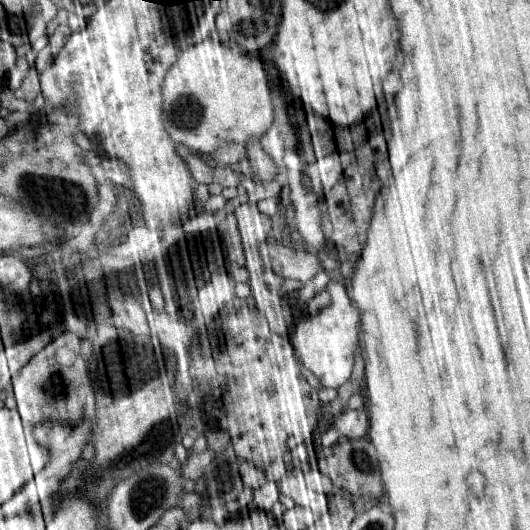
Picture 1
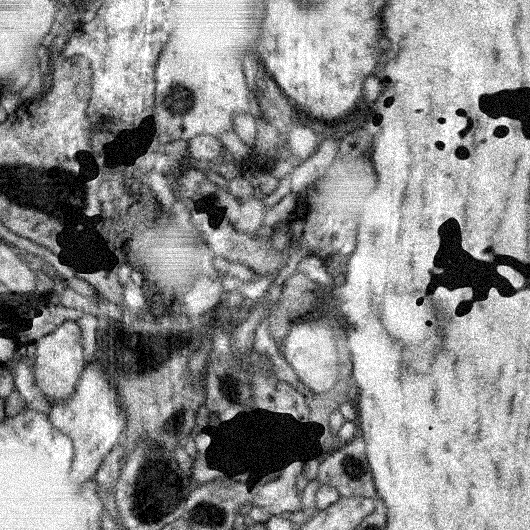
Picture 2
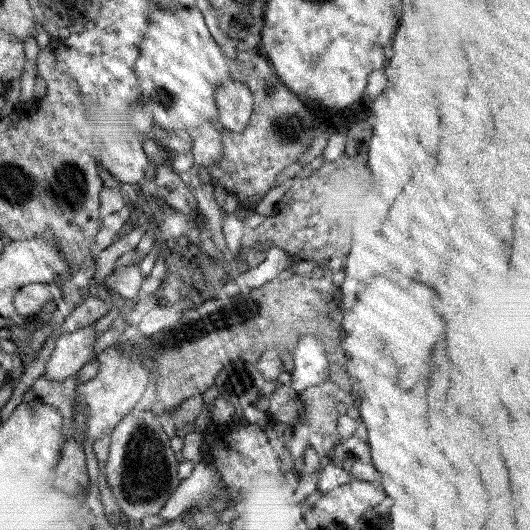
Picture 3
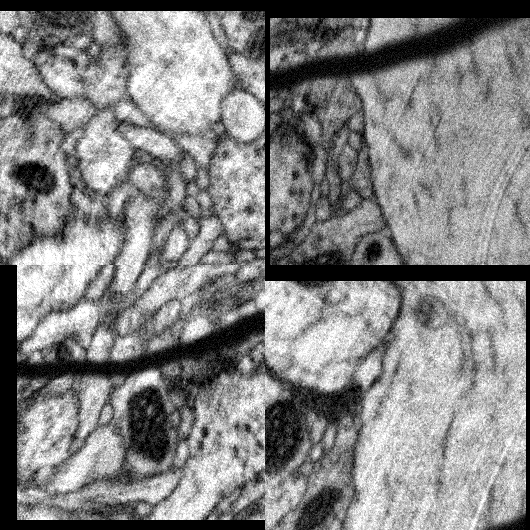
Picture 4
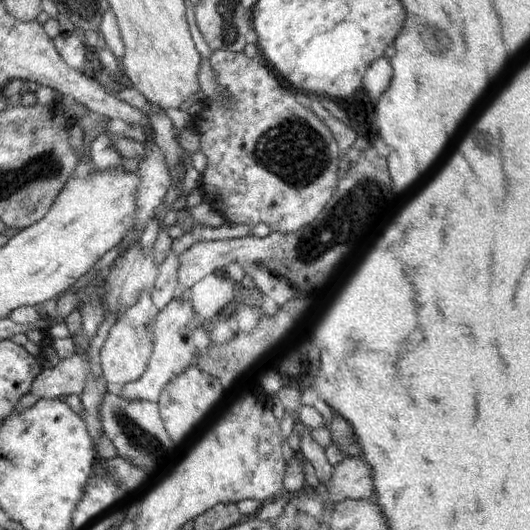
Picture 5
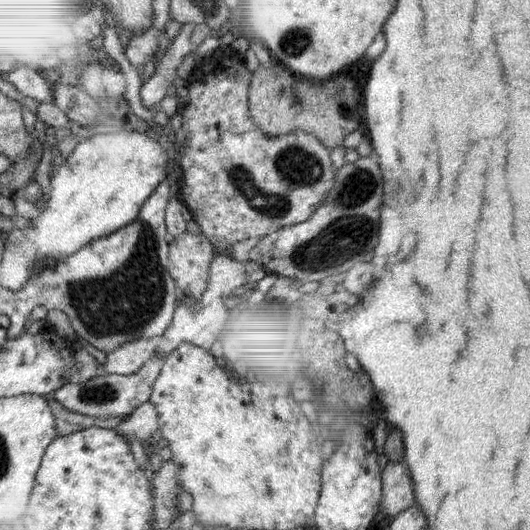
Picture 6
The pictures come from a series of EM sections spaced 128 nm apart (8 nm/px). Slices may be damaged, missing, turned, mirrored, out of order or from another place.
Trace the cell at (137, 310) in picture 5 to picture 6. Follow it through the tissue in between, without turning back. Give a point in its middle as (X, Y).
(130, 359)

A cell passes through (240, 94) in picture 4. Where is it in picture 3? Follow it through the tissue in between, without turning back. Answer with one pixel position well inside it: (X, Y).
(235, 100)

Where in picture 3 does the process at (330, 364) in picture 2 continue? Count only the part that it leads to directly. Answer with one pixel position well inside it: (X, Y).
(313, 366)

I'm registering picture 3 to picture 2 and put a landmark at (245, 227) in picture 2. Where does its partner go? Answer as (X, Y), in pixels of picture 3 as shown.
(247, 226)

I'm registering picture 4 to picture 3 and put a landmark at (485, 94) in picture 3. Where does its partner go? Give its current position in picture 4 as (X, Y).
(487, 395)

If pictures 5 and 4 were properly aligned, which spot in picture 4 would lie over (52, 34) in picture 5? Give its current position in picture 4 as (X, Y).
(25, 46)

